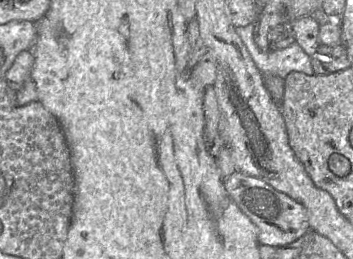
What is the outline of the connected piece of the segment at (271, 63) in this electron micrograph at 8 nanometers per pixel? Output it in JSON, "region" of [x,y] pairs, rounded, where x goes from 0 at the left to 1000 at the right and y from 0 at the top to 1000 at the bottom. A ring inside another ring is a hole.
{"region":[[[722,93],[666,108],[697,181],[711,228],[742,286],[773,286],[807,301],[822,278],[841,274],[887,290],[881,220],[833,162],[807,189],[739,193],[720,154]]]}

